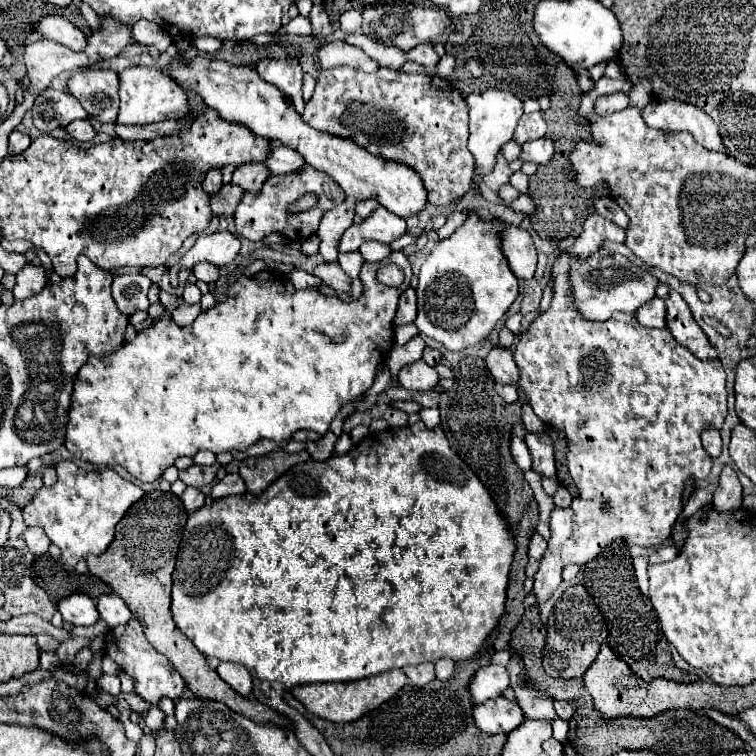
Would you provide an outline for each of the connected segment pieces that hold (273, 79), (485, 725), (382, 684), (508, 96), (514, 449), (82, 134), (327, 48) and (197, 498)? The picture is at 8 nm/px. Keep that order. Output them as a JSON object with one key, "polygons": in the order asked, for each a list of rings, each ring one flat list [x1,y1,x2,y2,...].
{"polygons":[[[281,58,281,60,265,60,257,64,257,72,263,80,269,80,271,84,277,84,293,102,297,112,303,112,305,100,301,92,301,78,303,70,301,64,293,58]],[[505,698,485,700,483,704,473,706,475,726,485,734,509,734,523,722,523,710,519,704]],[[389,670,385,674,377,674,371,678,363,678,357,682,329,682,329,684,307,684,295,686,293,696,313,714,325,718,329,722,353,722,365,716,365,712,379,708,383,702,393,698,405,686,403,670]],[[487,90,483,94,471,94,465,98,469,106,469,152,475,156,475,166,481,174,487,174,493,164,495,156,499,154,501,144,513,138,513,128,523,114,523,102,515,98,511,92,505,90]],[[513,436,513,440,511,440,511,456,513,456,515,464,517,464,523,472,531,470,531,456,529,456,529,450,525,448,525,442,519,440,517,436]],[[83,118,83,120,75,120,73,124,69,124,69,128,65,128,77,142,89,142,89,140,93,140,95,138,95,128,93,128,93,124,87,120,87,118]],[[333,40,323,44,317,50,321,68,335,68,335,66,349,66,363,72,375,72,379,66,373,58,369,58,359,46,347,44,345,40]],[[185,488,185,492,181,494,181,500,183,500,187,512,193,512,205,504,205,494,197,488]]]}

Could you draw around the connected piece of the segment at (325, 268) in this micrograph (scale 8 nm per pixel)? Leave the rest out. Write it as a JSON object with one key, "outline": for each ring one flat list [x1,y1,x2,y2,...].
{"outline":[[337,262,321,264,315,268,313,274,319,276,325,284,329,284,335,292,349,292,351,290,351,278,341,270,341,266]]}

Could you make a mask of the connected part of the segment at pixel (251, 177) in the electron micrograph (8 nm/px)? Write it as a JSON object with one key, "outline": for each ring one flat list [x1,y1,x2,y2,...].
{"outline":[[261,162,241,164,241,166,233,172,231,184,239,186,239,188,245,190,245,192,257,192,257,190,261,190,261,184,265,182,267,176,269,176,269,170,267,170,265,164,261,164]]}

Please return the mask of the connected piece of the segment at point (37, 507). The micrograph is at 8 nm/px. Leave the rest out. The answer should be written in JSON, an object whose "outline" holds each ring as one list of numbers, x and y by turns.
{"outline":[[73,462,57,464,57,482,51,488,41,488,23,508,27,526,41,526,49,540,61,548,61,558,67,570,87,554,101,554,111,542,117,522,127,508,143,496,143,490,129,480,123,480,115,470,85,472]]}

